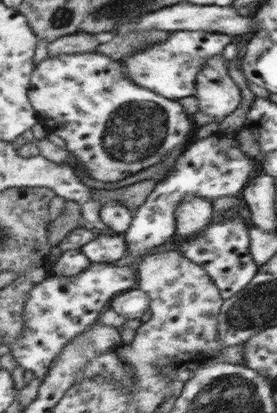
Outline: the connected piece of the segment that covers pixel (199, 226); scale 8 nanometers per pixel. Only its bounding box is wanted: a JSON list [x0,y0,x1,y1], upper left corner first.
[176,196,215,239]

